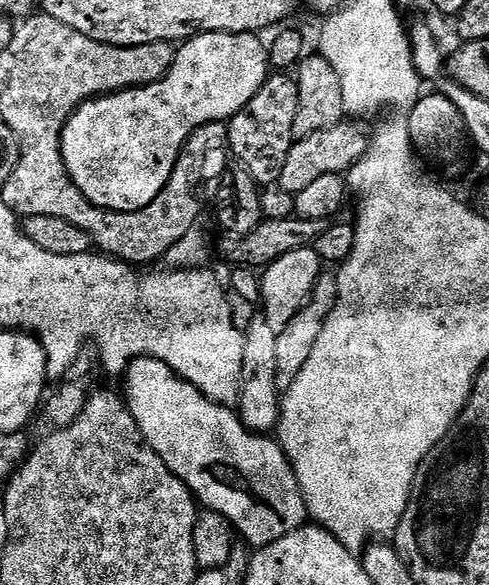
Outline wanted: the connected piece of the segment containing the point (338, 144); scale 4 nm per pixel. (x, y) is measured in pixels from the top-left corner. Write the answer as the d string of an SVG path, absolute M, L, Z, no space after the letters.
M345 118L326 130L318 130L318 134L310 134L306 138L296 140L286 158L286 166L282 166L278 187L295 194L306 190L306 186L311 186L315 180L326 174L347 173L368 149L370 128L364 124L367 123L356 118Z

